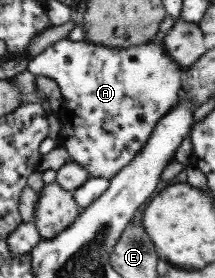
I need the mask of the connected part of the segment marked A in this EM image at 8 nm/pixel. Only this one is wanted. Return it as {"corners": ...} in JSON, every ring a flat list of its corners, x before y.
{"corners":[[59,39,48,45,41,53,27,61,26,70,33,76,41,75,54,80,63,98,63,120,58,131,59,146,67,151,76,163,92,178,111,179,129,164,151,136,157,121,177,103,177,93,181,89,181,66,177,66,165,54,158,39,121,48,97,46,93,42]]}

